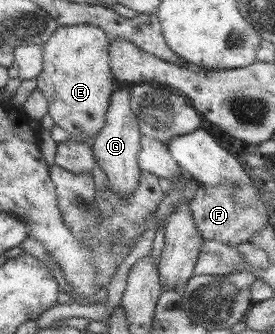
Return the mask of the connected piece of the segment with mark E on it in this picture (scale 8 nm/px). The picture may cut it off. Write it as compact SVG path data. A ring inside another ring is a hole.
M76 24L69 26L56 26L55 30L51 33L51 36L43 43L42 53L41 53L41 70L40 73L35 77L37 88L42 93L44 99L47 102L47 114L51 117L54 125L64 130L69 135L70 140L82 142L84 139L93 138L96 133L100 131L104 126L104 113L107 113L106 107L110 104L112 91L114 91L114 79L110 75L110 70L108 69L110 48L108 43L106 43L107 34L103 29L98 26L88 25L88 24Z

